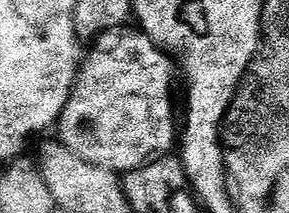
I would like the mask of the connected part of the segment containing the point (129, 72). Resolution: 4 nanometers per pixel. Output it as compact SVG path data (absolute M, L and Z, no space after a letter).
M138 29L123 35L112 47L95 51L82 60L75 88L57 124L61 142L74 155L98 167L116 173L126 173L143 167L152 159L162 156L177 143L177 119L171 104L171 67L173 63L155 42Z

